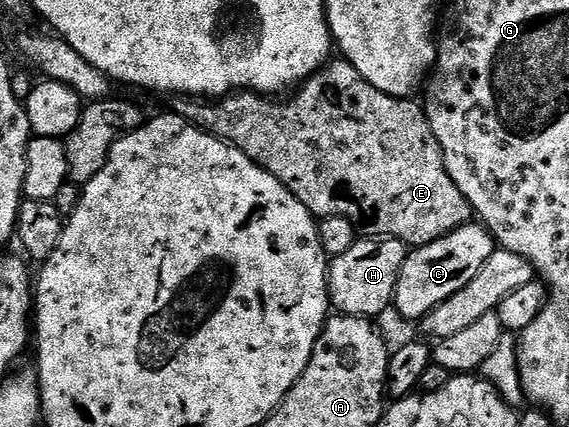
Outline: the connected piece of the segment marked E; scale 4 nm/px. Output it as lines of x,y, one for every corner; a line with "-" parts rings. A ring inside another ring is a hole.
345,59
331,60
325,67
319,69
309,81
305,82
298,92
290,95
295,95
295,97
287,96
285,99
275,99
270,95
249,91
232,93
221,100
178,95
173,98
172,111
178,117
183,117
185,121
192,123
197,129
204,130
205,133
216,139
226,141
244,155
248,155
248,159
252,159
264,171
268,171
276,179
280,179
280,183
284,183
284,187
288,187
288,191
292,191
292,195
296,195
296,199
300,199
300,203
304,203
304,207
308,207
308,211
313,213
315,218
348,219
352,224
357,225
367,238
395,237
396,240
404,242
408,247
417,247
432,243
441,237
447,237
452,231
456,231
471,220
472,210
468,199
464,199
464,195
460,195
460,187
456,187
456,183
452,183
452,175
448,175
448,171
444,167
444,155
440,143
436,139
436,135
432,135
432,127
426,118
425,108
419,102
417,105
417,100
393,97
392,95
384,95
384,91
376,91
376,87
372,87
372,83
368,83
368,79
364,79
360,75
360,71
356,71
356,67
352,67
350,62

